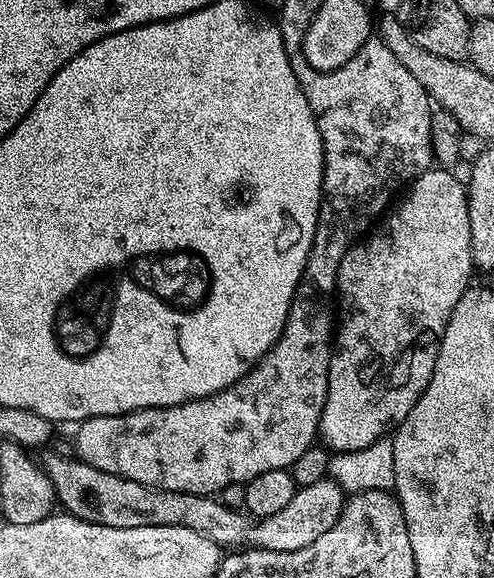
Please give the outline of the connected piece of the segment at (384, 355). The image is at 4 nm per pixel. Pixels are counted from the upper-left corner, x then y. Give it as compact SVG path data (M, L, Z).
M433 166L421 174L417 180L412 181L407 191L403 193L403 196L405 195L404 201L400 205L397 203L387 213L383 223L367 238L353 244L352 249L342 258L340 269L338 270L336 290L338 293L338 308L339 311L340 308L344 311L345 320L341 324L339 321L338 331L334 336L334 351L332 361L330 362L330 370L328 371L326 406L322 410L320 431L318 433L322 444L324 440L325 446L332 448L328 450L331 450L333 453L362 450L374 442L385 439L406 418L406 414L410 414L410 410L414 410L414 402L418 402L418 398L424 393L430 378L434 374L434 362L438 358L440 339L450 322L450 314L454 310L454 306L458 306L458 298L462 298L462 294L468 291L470 287L468 279L471 278L472 272L474 273L472 247L470 246L468 190L465 181L463 179L459 180L454 173L456 172L449 170L447 167Z

